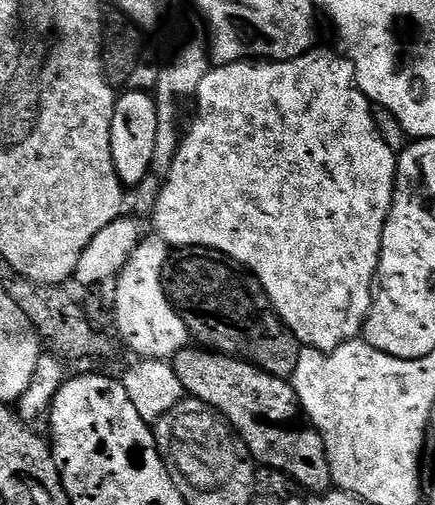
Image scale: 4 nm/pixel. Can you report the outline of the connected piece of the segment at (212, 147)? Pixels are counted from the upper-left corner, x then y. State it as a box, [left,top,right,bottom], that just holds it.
[151,48,398,352]

